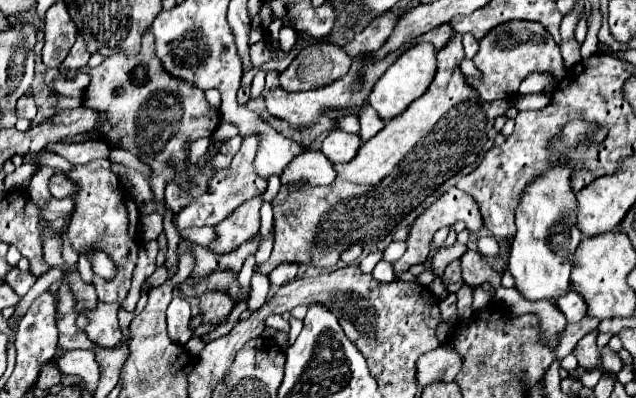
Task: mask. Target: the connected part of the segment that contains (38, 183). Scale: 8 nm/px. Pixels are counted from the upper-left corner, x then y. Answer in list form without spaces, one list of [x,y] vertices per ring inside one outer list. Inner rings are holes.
[[[42,166],[42,170],[32,176],[32,182],[30,182],[27,188],[27,193],[30,194],[32,202],[38,208],[44,208],[52,200],[52,194],[50,194],[48,184],[52,174],[58,174],[60,172],[61,170],[59,168]]]

